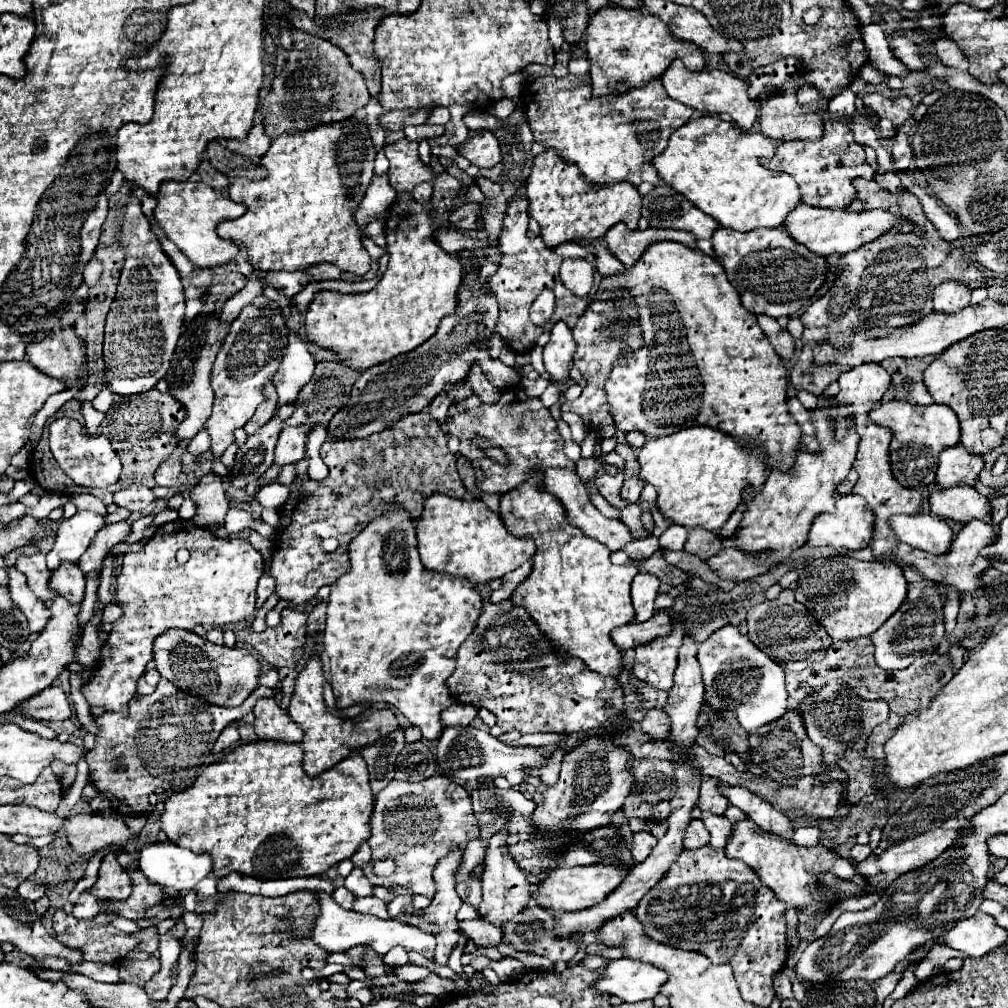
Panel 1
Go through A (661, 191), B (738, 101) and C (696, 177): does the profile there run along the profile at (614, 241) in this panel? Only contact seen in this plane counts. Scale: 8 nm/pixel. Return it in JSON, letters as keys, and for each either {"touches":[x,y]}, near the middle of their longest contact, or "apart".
{"A":{"touches":[677,229]},"B":"apart","C":"apart"}

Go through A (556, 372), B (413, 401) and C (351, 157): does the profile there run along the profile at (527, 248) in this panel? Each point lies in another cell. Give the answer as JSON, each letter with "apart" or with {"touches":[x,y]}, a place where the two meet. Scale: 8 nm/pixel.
{"A":{"touches":[559,321]},"B":{"touches":[497,305]},"C":"apart"}

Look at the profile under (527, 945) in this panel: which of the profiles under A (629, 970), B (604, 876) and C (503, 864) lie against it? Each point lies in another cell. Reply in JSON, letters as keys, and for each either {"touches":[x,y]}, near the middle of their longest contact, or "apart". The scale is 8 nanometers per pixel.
{"A":"apart","B":{"touches":[542,906]},"C":{"touches":[516,913]}}

